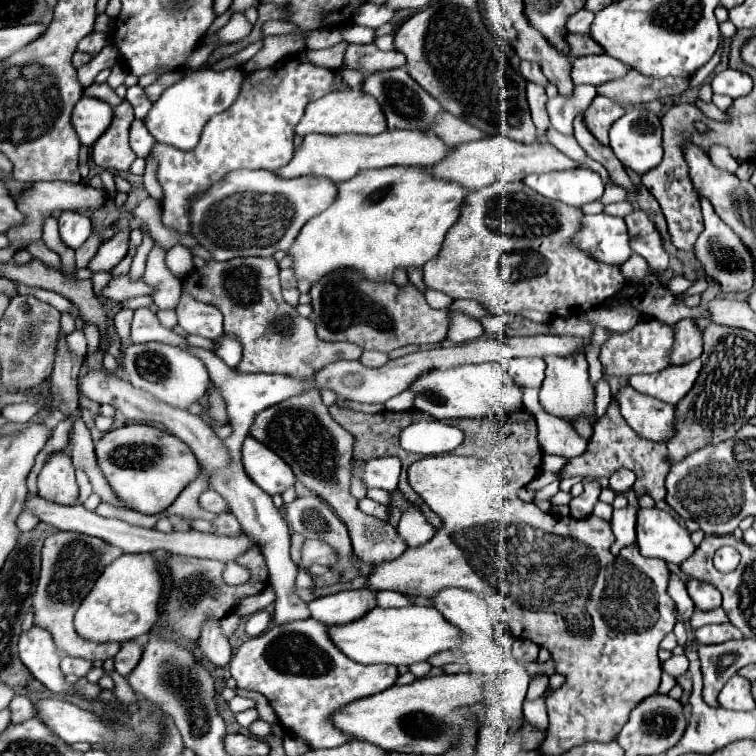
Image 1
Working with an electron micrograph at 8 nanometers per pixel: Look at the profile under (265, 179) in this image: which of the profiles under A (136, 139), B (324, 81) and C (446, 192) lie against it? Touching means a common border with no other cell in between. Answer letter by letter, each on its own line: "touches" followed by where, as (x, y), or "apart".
A: apart
B: touches (216, 183)
C: touches (313, 217)

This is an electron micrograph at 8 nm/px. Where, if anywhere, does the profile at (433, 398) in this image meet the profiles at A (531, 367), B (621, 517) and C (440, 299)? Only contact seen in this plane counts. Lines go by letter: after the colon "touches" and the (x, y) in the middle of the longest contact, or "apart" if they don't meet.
A: touches (514, 381)
B: apart
C: apart

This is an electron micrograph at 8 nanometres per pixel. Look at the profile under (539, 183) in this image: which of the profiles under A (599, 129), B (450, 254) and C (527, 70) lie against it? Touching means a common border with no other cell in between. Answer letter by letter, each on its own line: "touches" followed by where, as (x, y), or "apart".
A: apart
B: touches (548, 198)
C: apart

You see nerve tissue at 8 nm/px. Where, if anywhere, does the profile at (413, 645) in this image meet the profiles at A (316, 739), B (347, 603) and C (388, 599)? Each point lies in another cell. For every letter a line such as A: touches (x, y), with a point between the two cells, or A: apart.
A: touches (351, 658)
B: touches (354, 619)
C: touches (393, 607)

